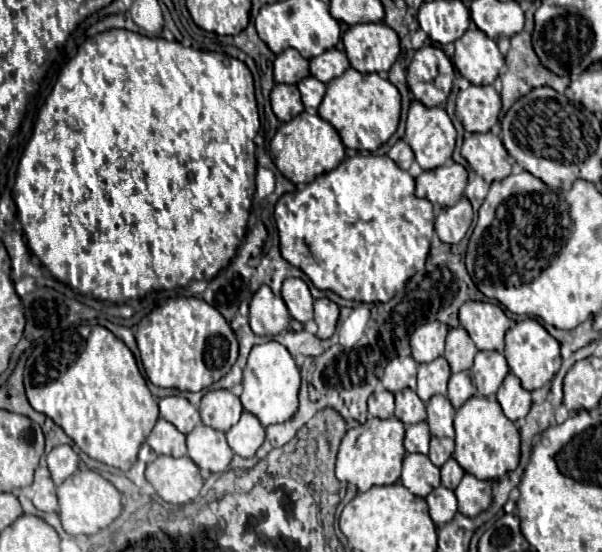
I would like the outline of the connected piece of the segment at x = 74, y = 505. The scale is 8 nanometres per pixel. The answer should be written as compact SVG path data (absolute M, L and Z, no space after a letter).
M77 470L73 476L69 476L59 488L57 488L57 500L59 500L59 518L63 524L63 530L67 534L97 534L99 530L107 528L121 512L121 494L117 488L105 480L101 474L93 470Z

